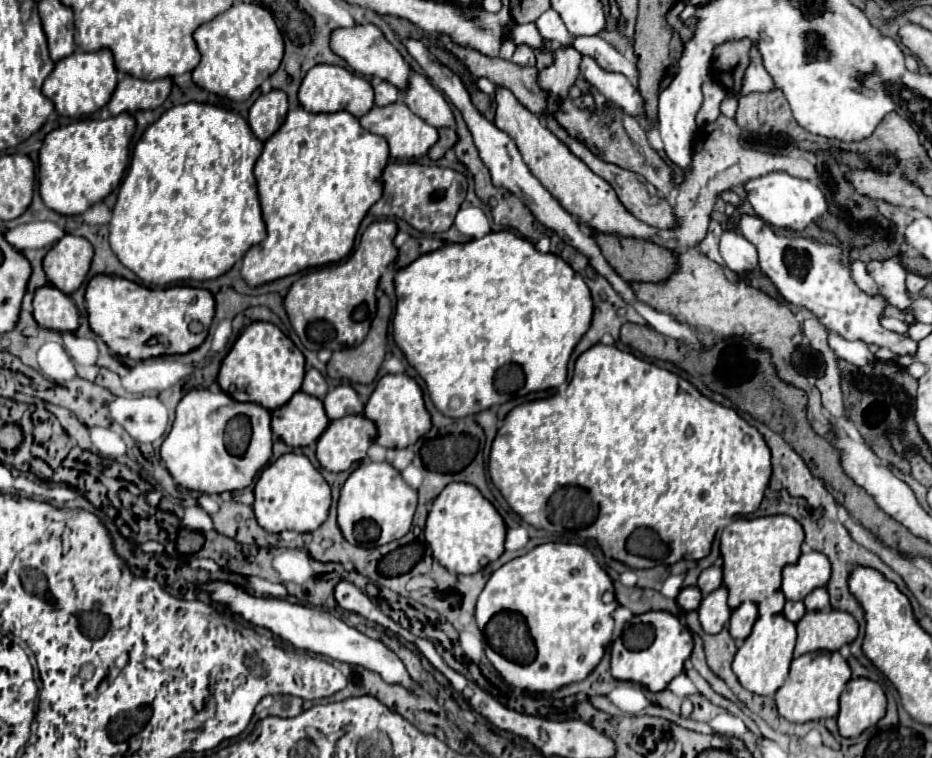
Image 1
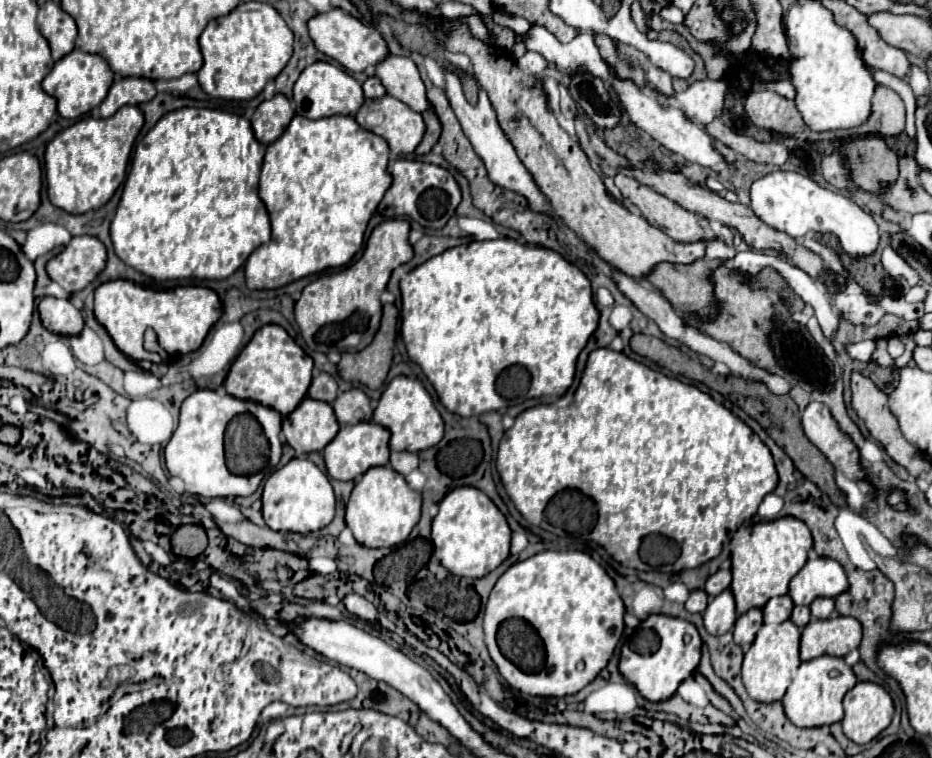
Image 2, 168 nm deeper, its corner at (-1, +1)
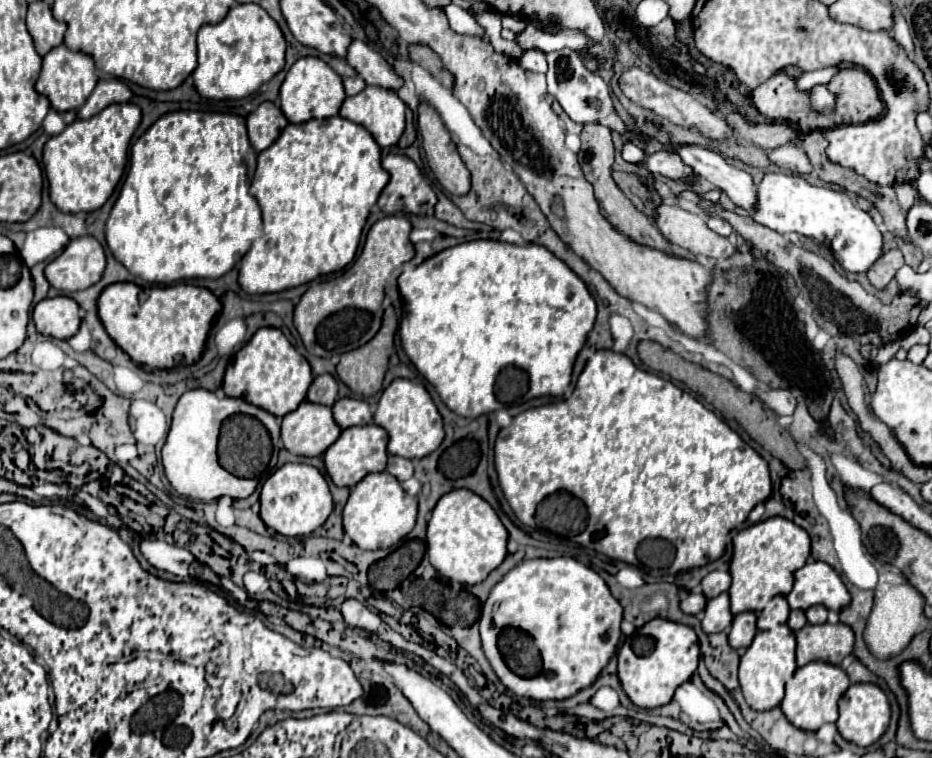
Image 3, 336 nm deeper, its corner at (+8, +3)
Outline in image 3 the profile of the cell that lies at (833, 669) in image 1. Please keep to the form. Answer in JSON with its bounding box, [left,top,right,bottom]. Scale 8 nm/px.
[782,661,850,731]

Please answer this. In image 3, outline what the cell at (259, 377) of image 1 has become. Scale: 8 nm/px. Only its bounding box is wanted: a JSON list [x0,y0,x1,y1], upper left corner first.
[224,327,312,417]

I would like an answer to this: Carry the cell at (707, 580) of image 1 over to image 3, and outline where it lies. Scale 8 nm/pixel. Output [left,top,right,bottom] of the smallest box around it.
[702,571,732,599]

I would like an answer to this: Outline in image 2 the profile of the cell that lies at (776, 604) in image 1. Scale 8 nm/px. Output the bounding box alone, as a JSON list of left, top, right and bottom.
[763,595,793,623]

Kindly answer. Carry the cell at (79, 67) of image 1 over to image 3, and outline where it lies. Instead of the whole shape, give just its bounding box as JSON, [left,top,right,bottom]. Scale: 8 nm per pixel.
[36,45,98,113]

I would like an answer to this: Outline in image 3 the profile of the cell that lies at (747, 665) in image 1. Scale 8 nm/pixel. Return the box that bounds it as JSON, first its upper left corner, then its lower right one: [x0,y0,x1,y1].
[740,625,796,711]

